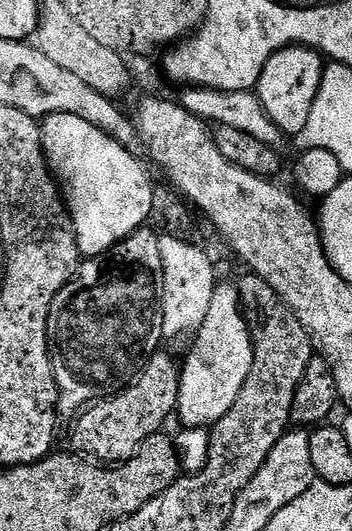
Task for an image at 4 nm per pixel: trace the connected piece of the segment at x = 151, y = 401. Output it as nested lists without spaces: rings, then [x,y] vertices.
[[[162,349],[155,350],[149,361],[150,364],[146,368],[143,366],[137,378],[124,390],[83,410],[86,412],[79,417],[70,435],[70,449],[75,454],[102,465],[117,465],[131,459],[151,435],[163,430],[162,421],[178,400],[180,367]]]

